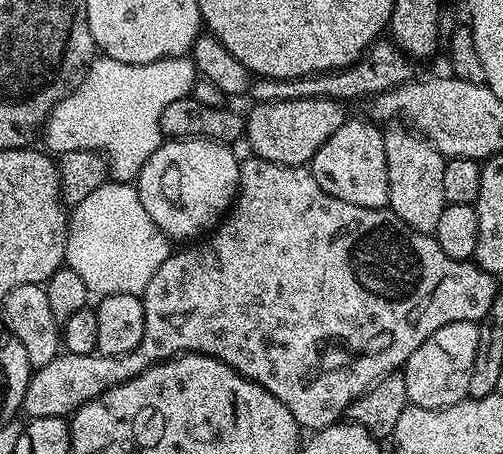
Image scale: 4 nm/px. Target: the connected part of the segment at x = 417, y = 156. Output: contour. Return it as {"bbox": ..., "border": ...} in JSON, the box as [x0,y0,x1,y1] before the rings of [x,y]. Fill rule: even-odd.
{"bbox":[383,124,448,234],"border":[[[394,124],[394,127],[390,129],[386,128],[383,138],[385,140],[385,159],[388,160],[389,209],[400,216],[412,229],[425,234],[433,233],[443,208],[448,204],[443,190],[445,157],[421,135],[398,124]]]}

